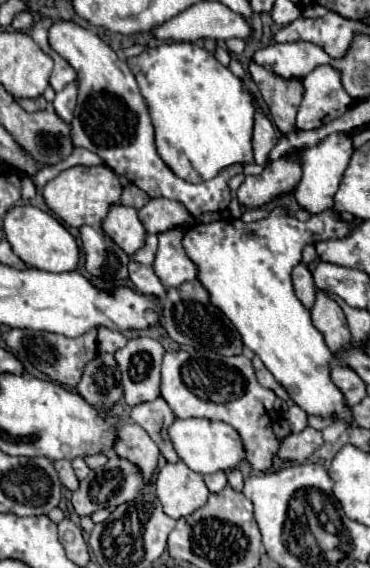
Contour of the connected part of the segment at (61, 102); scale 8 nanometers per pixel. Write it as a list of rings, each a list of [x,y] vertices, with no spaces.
[[[70,83],[70,85],[66,85],[62,91],[58,91],[58,93],[56,93],[56,99],[52,101],[56,115],[58,115],[62,121],[66,121],[66,123],[70,123],[72,117],[74,117],[76,93],[78,93],[76,83]]]

